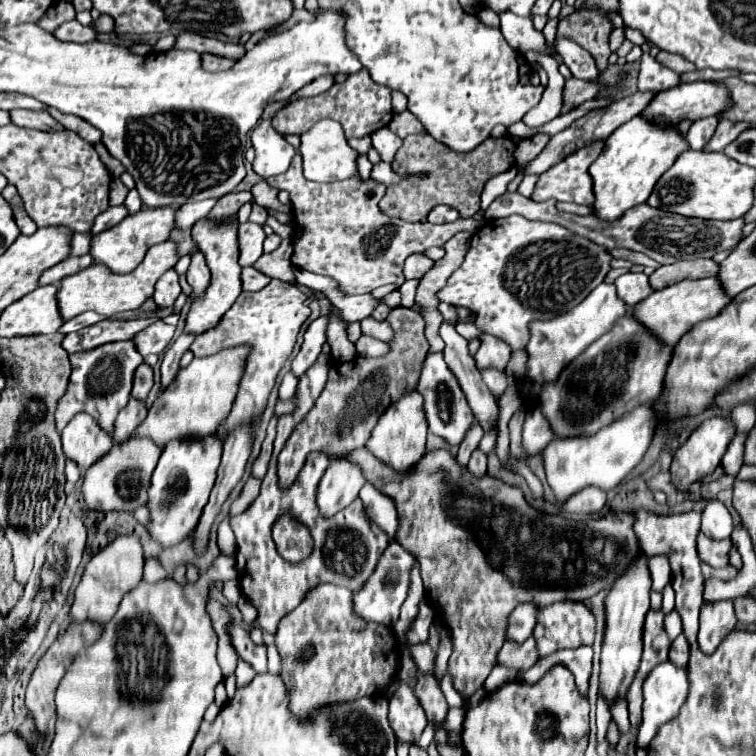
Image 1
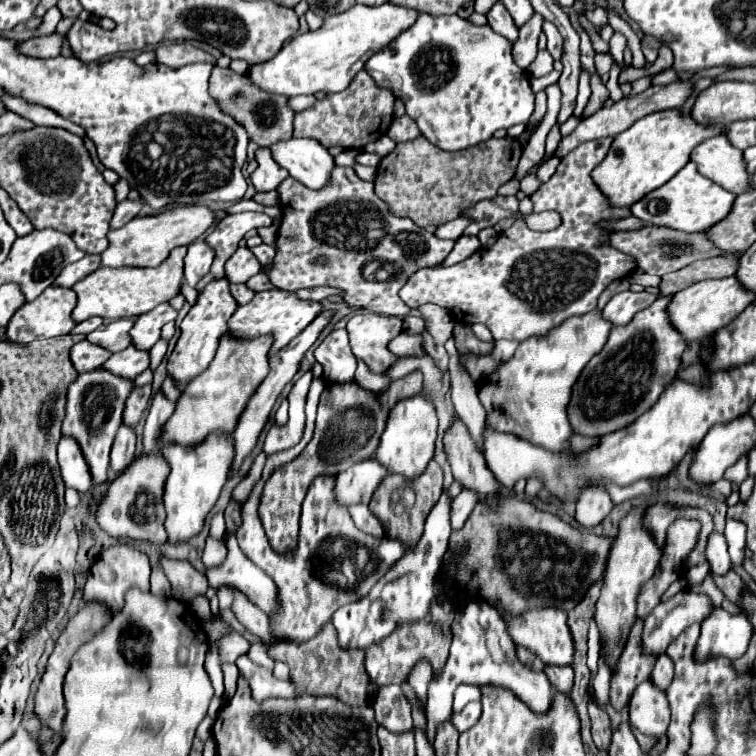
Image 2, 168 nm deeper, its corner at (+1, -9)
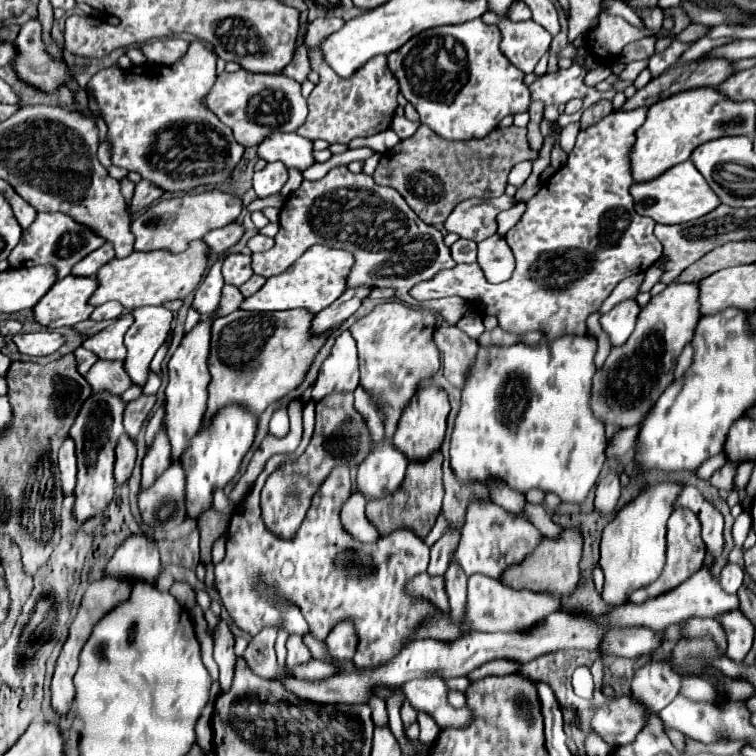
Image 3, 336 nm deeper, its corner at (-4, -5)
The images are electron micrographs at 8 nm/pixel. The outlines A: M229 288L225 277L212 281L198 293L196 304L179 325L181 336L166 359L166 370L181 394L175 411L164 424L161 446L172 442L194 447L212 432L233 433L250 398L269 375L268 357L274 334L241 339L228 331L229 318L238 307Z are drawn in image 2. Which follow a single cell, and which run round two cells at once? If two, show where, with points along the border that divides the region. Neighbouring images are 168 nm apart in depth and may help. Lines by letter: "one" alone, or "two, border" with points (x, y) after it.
A: two, border (227, 331), (217, 341), (216, 352), (206, 368), (186, 386), (182, 393)

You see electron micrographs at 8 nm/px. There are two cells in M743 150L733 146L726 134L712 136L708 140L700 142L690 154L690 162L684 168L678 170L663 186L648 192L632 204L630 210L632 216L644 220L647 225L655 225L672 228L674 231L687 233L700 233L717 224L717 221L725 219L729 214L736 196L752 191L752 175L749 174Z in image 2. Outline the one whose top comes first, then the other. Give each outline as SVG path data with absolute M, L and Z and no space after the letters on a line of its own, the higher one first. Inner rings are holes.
M726 134L712 136L700 142L690 154L697 170L705 178L736 196L752 191L743 150L733 146Z
M690 161L684 168L678 170L663 186L648 192L632 204L632 216L644 220L647 225L672 228L674 231L700 233L725 219L729 214L736 195L724 190L718 184L705 178L698 172L697 166Z

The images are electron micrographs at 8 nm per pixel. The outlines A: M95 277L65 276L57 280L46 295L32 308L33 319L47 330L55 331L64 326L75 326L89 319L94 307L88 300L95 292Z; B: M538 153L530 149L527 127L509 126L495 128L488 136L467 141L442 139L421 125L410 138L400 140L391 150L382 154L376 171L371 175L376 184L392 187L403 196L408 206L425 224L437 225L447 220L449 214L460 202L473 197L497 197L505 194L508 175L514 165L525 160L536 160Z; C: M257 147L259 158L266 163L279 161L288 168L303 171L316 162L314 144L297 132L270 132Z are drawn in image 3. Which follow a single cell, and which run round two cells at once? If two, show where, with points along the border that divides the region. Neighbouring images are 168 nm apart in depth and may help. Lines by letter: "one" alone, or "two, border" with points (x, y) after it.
A: one
B: one
C: one

